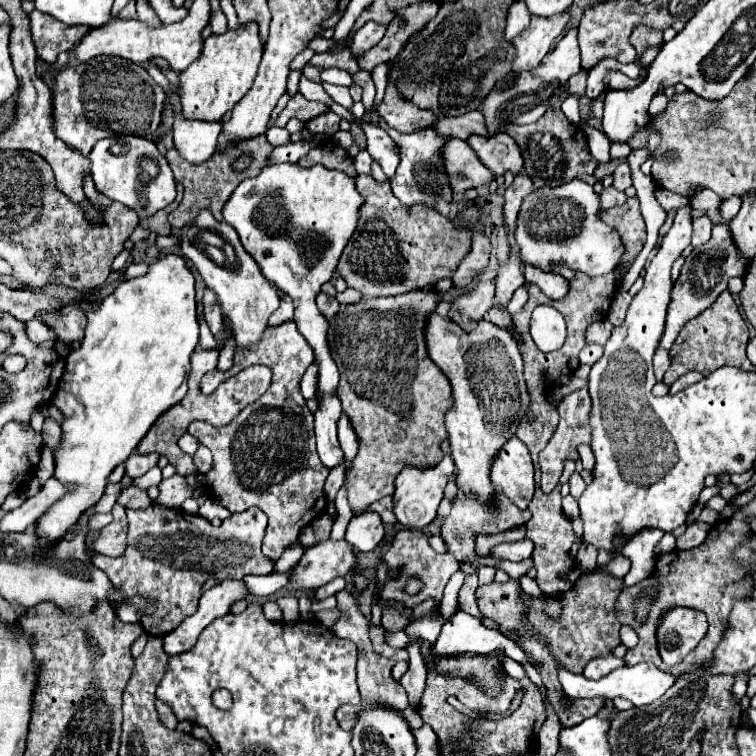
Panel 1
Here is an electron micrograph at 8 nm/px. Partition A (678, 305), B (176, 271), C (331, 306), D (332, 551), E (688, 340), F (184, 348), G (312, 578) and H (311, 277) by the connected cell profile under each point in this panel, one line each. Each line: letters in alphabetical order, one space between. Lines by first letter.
A
B F
C
D G
E
H

